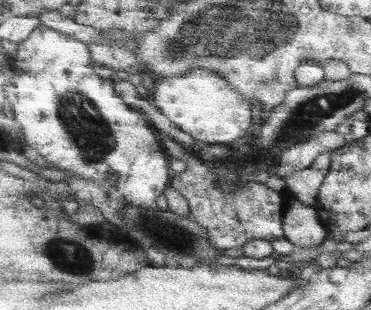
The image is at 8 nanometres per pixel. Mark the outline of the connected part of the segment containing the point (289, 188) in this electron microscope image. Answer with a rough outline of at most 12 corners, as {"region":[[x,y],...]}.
{"region":[[333,152],[290,174],[285,191],[312,206],[330,172]]}

